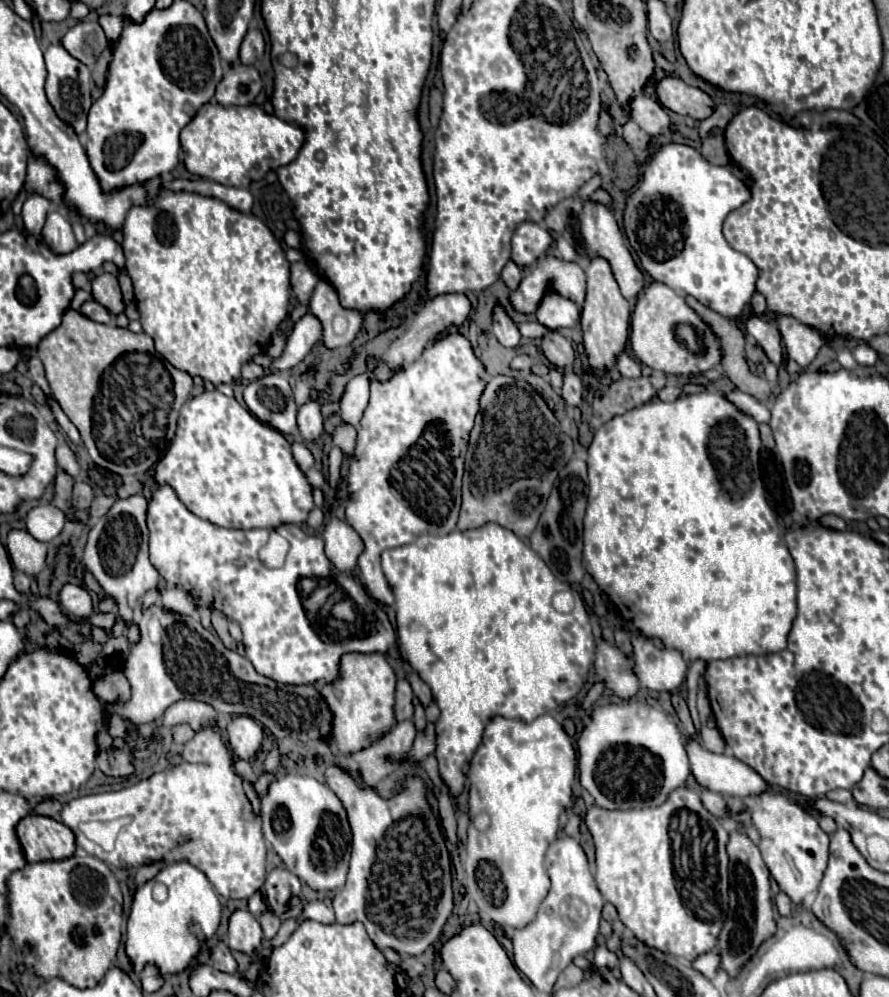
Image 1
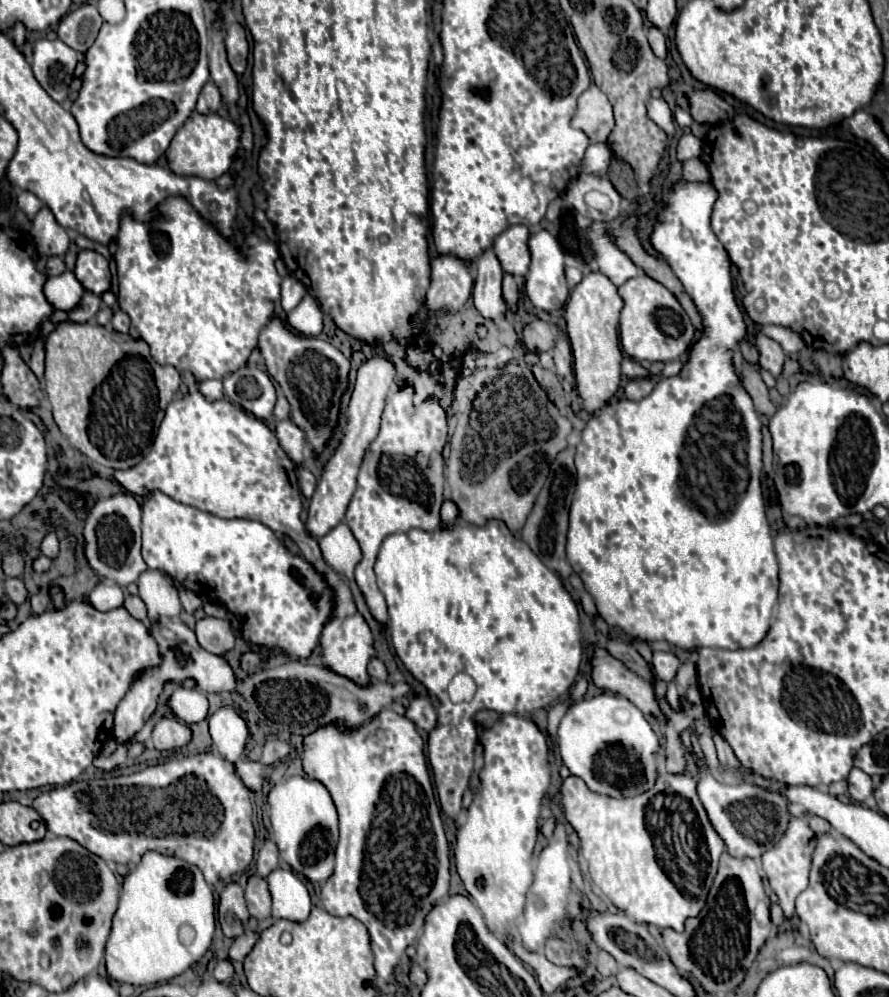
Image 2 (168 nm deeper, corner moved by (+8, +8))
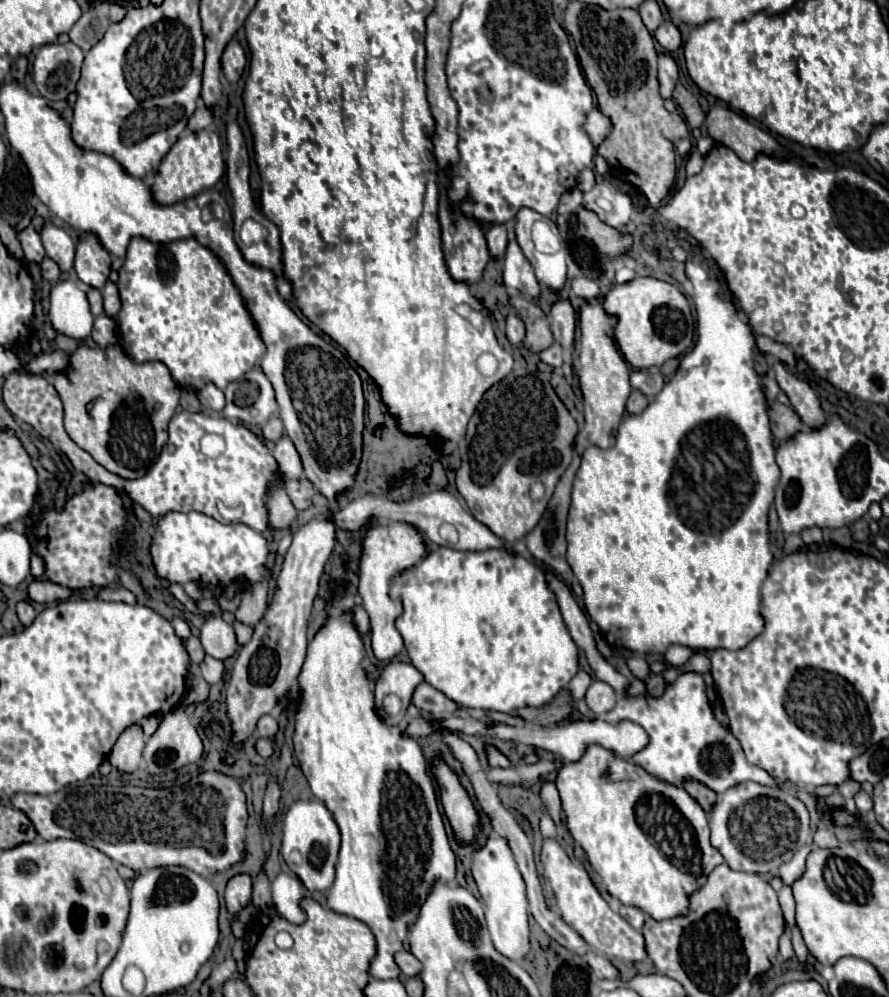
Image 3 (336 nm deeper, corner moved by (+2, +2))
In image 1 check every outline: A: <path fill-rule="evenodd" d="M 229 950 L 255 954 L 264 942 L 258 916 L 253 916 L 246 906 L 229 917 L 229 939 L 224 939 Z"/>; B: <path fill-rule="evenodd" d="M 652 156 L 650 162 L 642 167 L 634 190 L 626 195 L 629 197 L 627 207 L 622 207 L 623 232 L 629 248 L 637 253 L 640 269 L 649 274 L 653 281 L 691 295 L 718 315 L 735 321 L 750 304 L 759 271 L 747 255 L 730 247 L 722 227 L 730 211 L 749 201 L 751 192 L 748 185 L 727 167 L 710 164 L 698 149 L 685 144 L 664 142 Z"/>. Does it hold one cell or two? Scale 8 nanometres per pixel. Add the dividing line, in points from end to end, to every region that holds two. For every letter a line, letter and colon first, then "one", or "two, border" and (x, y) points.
A: one
B: one

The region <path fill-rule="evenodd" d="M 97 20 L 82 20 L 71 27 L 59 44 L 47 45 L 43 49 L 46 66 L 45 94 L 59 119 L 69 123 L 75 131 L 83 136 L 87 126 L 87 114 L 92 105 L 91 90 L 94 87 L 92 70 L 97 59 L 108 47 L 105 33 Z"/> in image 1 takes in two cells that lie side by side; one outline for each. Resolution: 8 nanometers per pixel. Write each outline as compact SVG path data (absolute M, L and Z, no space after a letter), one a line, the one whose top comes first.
M82 20L71 27L64 37L61 36L59 43L71 56L93 70L97 59L108 47L103 31L97 20Z
M62 44L47 45L49 49L43 49L44 63L46 66L45 94L51 103L59 119L69 123L75 131L83 136L87 126L87 114L92 105L91 90L94 87L92 81L92 69L71 56Z

